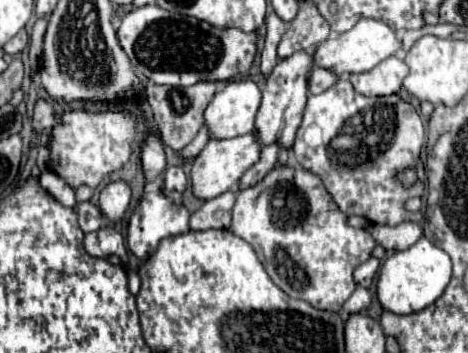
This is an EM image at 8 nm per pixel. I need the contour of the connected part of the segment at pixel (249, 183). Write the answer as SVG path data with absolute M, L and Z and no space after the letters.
M266 145L262 149L262 155L260 155L260 161L256 165L252 165L244 177L240 179L240 185L238 189L248 189L248 187L254 187L258 181L262 181L276 165L276 159L278 159L278 145Z

